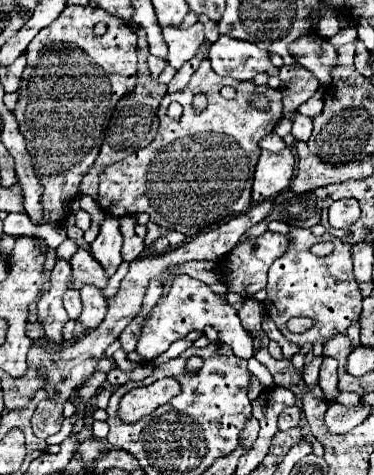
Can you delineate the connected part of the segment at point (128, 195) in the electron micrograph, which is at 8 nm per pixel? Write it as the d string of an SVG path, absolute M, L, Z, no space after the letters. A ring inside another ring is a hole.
M203 59L199 69L193 73L189 85L183 91L177 93L167 93L161 99L161 105L157 109L159 117L159 131L155 139L145 147L129 157L125 157L119 163L113 163L105 167L99 175L99 197L97 203L99 207L111 215L111 217L125 217L125 215L135 215L135 213L149 213L151 221L159 227L173 229L179 233L185 233L187 237L197 235L199 231L231 219L235 213L243 213L251 207L251 183L253 183L253 171L255 163L259 159L259 141L269 135L279 119L283 117L283 105L281 105L281 95L277 89L269 87L257 87L251 81L235 81L231 77L219 77L213 69L209 59ZM231 85L237 91L237 97L233 101L227 101L221 97L221 87ZM203 93L207 95L207 107L203 111L193 111L191 109L191 95ZM253 93L263 93L269 99L269 109L261 111L255 109L249 99ZM169 101L179 101L183 105L183 115L179 121L167 117L167 107Z

